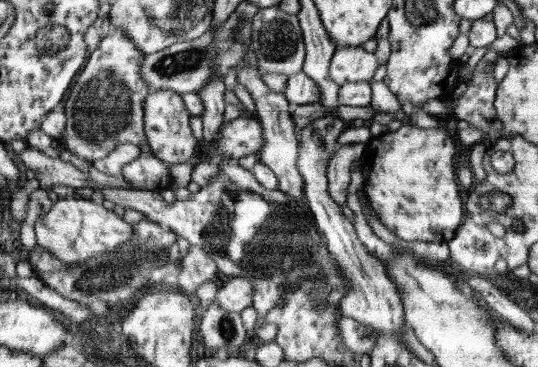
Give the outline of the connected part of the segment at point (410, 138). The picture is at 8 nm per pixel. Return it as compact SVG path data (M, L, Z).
M408 123L394 131L373 136L367 142L367 154L363 159L363 190L370 201L372 208L380 217L380 222L394 233L398 238L412 242L448 243L458 232L458 226L462 225L462 200L460 200L460 188L458 182L454 182L454 156L456 156L456 144L439 127L422 129Z

